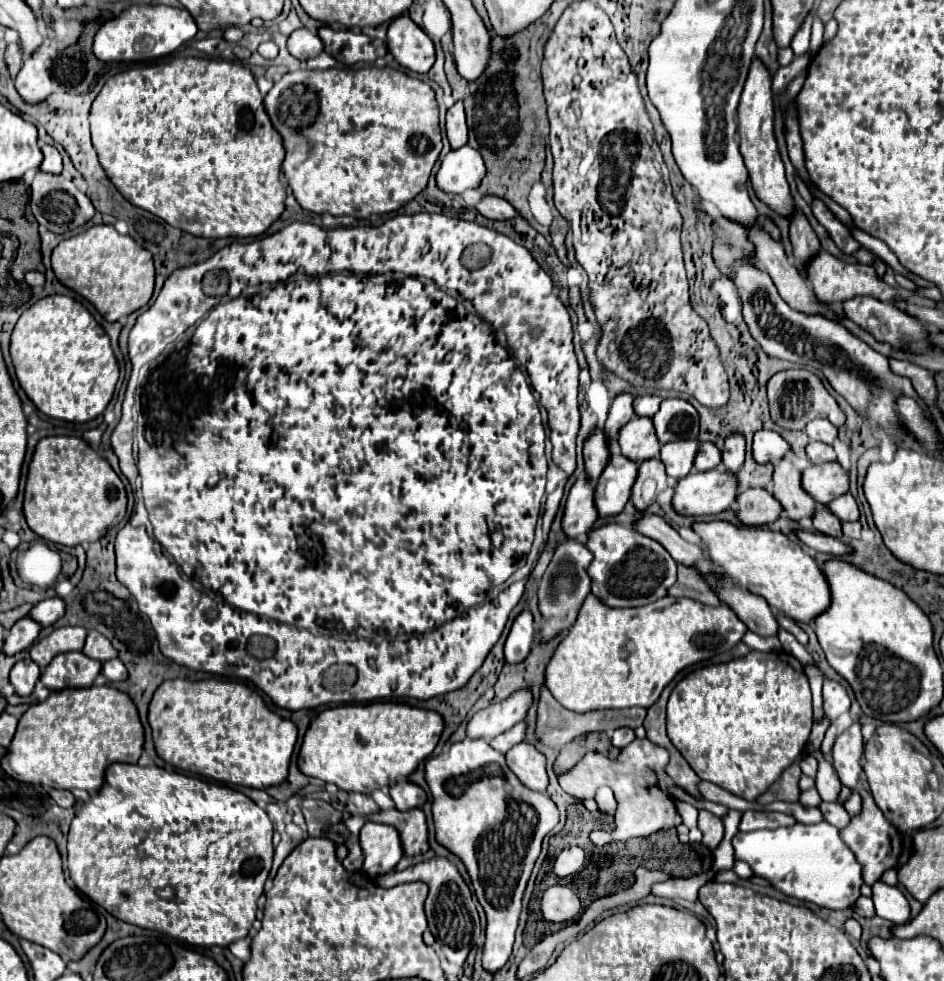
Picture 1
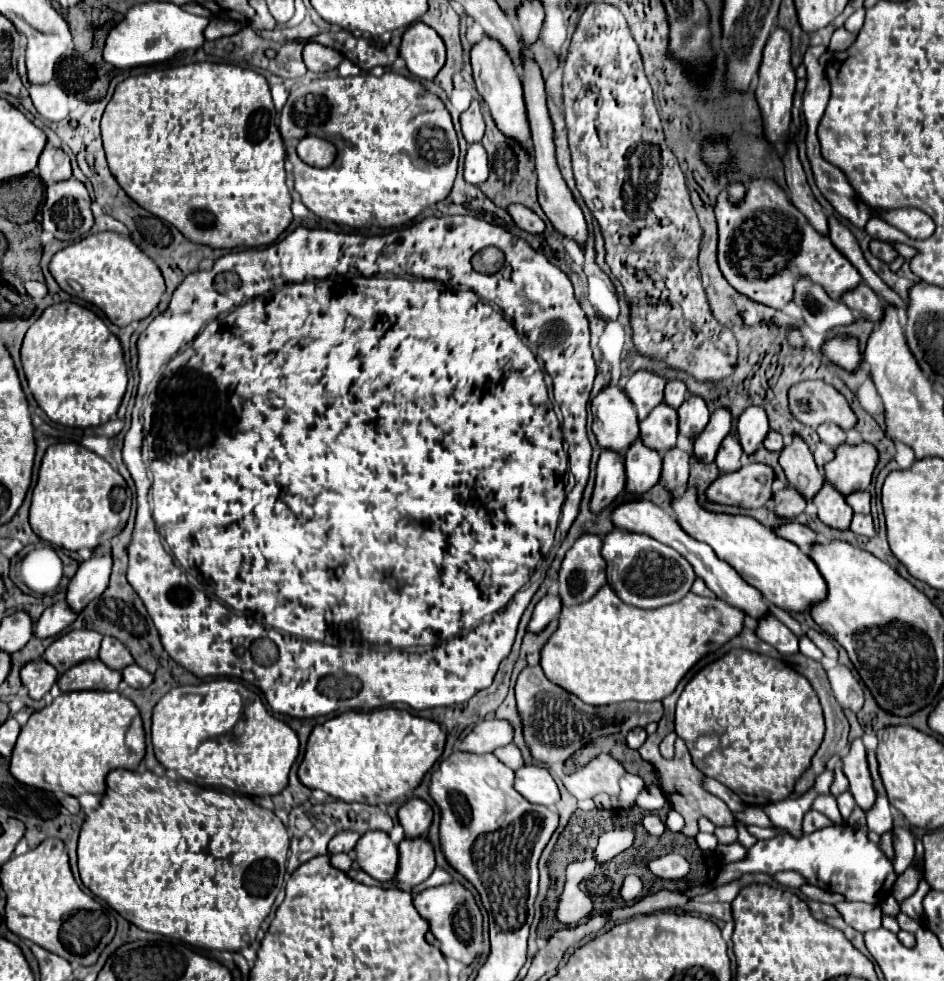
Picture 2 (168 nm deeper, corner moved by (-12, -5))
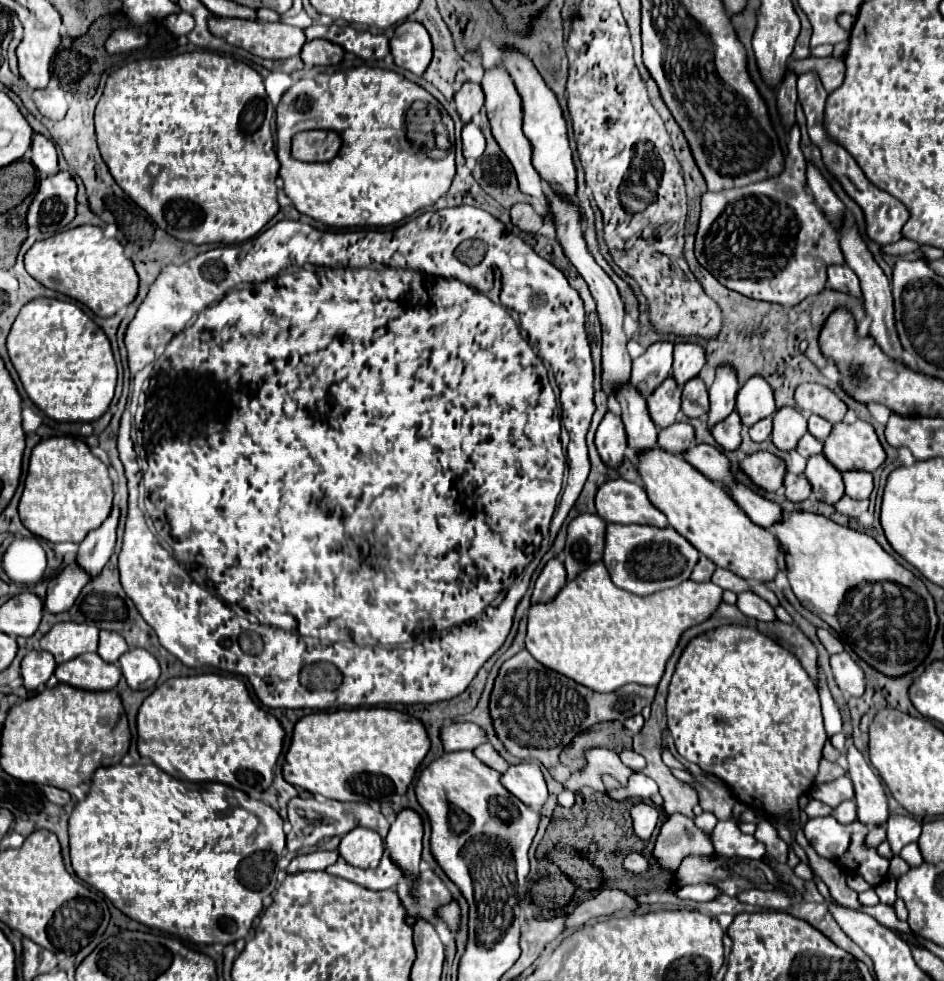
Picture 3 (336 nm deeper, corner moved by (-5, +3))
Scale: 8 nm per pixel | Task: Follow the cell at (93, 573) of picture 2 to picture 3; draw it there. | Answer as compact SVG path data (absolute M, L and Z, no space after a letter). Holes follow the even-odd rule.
M115 506L113 512L109 514L109 520L105 520L101 528L89 532L89 536L79 544L77 564L91 580L103 570L103 566L109 562L109 556L113 554L117 520L119 520L119 508Z

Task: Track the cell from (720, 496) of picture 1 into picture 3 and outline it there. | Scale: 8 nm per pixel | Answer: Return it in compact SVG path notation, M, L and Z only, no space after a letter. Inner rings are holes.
M755 452L739 462L739 468L765 492L775 492L783 484L785 462L771 452Z

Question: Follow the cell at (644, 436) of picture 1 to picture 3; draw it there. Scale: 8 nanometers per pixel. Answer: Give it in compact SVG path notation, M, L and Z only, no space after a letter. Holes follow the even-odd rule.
M671 376L651 396L647 396L649 416L659 430L663 430L675 422L679 406L681 406L681 388L677 388L677 384L673 384Z

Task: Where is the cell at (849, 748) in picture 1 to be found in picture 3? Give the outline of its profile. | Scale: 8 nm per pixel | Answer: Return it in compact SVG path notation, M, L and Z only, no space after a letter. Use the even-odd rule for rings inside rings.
M855 746L847 748L847 774L855 786L855 804L857 818L863 824L879 826L887 822L887 798L881 786L881 780L873 774L865 758Z

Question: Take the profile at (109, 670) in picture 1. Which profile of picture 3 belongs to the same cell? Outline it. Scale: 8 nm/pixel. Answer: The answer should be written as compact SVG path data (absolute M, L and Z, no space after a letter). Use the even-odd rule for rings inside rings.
M143 648L125 652L119 658L119 666L121 666L121 672L123 672L129 688L133 688L133 690L153 688L161 674L159 662Z

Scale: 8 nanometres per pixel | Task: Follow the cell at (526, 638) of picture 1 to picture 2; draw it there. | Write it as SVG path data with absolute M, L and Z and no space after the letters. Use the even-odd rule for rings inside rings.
M546 594L546 596L536 604L528 630L530 630L530 632L540 632L540 630L544 630L546 624L560 614L560 610L562 610L560 598L558 598L558 596L552 596L552 594Z

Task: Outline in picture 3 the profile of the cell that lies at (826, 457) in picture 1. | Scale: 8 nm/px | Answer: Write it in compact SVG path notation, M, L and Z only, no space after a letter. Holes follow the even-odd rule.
M807 432L807 434L799 440L797 452L799 452L803 458L809 458L809 456L821 454L821 452L823 452L823 444L821 444L813 434L809 434L809 432Z

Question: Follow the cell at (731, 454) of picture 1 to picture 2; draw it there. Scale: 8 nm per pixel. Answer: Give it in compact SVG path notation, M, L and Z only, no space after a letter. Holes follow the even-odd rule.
M748 406L740 420L738 420L738 440L744 448L746 454L752 454L758 444L766 438L770 426L768 426L768 416L764 408L760 406Z

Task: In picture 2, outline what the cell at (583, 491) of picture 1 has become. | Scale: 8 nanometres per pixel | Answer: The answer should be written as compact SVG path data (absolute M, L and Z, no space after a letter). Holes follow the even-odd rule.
M602 448L598 466L596 466L596 486L592 494L592 512L600 512L604 506L608 506L626 486L624 476L624 454L612 452L608 448Z

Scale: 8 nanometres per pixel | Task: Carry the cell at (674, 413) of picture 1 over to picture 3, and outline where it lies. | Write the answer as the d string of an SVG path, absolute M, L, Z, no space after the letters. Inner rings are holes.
M699 376L691 378L683 386L683 396L681 396L681 410L687 418L699 418L705 416L709 410L709 400L707 400L707 388Z

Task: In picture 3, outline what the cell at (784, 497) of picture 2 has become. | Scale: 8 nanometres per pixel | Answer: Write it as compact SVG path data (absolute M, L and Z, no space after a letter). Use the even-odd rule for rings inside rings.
M787 474L783 480L783 486L785 486L785 498L789 502L803 502L811 494L809 482L801 476L795 476L795 474Z

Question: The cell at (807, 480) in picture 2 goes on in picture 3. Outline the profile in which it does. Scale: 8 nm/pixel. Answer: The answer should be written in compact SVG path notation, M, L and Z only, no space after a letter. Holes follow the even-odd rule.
M785 406L775 412L771 440L779 450L785 450L785 452L795 450L797 442L805 432L807 432L807 420L797 408Z

